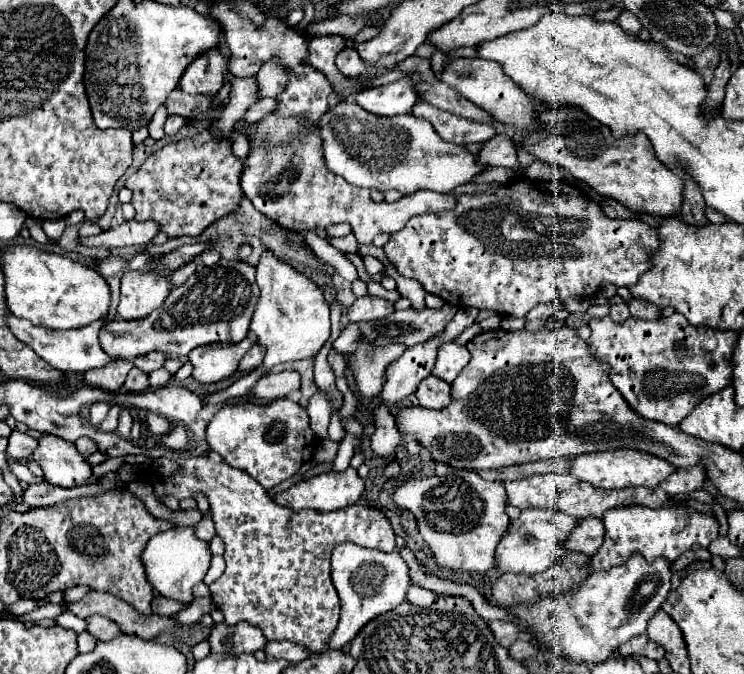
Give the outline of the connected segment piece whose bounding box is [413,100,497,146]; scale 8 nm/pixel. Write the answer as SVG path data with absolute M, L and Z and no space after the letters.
M419 100L413 106L413 114L429 120L433 124L433 128L437 132L441 132L441 138L447 142L453 142L453 144L463 144L463 146L465 144L485 144L487 140L491 140L497 134L493 124L455 116L455 114L439 110L423 100Z

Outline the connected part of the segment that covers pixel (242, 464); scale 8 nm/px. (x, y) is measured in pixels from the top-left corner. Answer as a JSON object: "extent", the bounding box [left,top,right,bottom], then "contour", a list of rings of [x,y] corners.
{"extent":[207,400,317,490],"contour":[[[273,400],[271,404],[229,404],[223,406],[207,426],[209,446],[223,456],[227,464],[247,472],[265,490],[289,480],[299,472],[303,462],[313,458],[317,436],[309,428],[305,408],[291,400]]]}

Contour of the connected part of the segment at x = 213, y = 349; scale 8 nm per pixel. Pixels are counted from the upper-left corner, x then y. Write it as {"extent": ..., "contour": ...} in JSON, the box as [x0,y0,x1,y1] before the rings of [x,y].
{"extent":[189,336,255,384],"contour":[[[247,336],[237,344],[209,344],[191,350],[189,360],[193,364],[193,378],[197,382],[211,384],[231,376],[237,370],[237,364],[243,358],[243,354],[255,342],[255,338]]]}

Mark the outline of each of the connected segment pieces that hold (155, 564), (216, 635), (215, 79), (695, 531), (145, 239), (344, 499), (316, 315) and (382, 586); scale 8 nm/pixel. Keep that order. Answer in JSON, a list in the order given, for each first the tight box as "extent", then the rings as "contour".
[{"extent":[141,526,211,602],"contour":[[[177,526],[167,532],[159,532],[151,536],[151,540],[147,542],[141,554],[141,560],[145,566],[147,580],[161,596],[181,600],[181,602],[191,602],[193,600],[191,588],[197,582],[201,582],[203,576],[207,574],[207,568],[211,562],[211,550],[207,542],[195,536],[195,530],[191,526]]]},{"extent":[209,622,267,654],"contour":[[[249,622],[239,624],[215,624],[209,636],[211,652],[227,652],[227,654],[241,654],[241,652],[257,652],[259,648],[265,648],[267,638],[259,628],[255,628]]]},{"extent":[179,50,227,96],"contour":[[[209,50],[207,54],[193,60],[185,70],[179,88],[187,94],[207,94],[213,96],[223,86],[223,74],[227,70],[227,60],[219,50]]]},{"extent":[589,506,719,572],"contour":[[[627,506],[627,508],[611,508],[603,514],[605,524],[605,542],[599,552],[591,558],[589,570],[599,572],[613,566],[619,566],[629,560],[631,554],[639,552],[647,560],[665,558],[675,562],[685,550],[691,548],[707,548],[713,538],[717,538],[719,522],[713,514],[699,512],[691,506],[667,506],[667,508],[645,508],[645,506]]]},{"extent":[81,220,159,248],"contour":[[[129,220],[113,230],[105,230],[97,236],[81,238],[85,246],[105,246],[105,248],[125,248],[125,246],[145,246],[159,232],[159,224],[155,222],[137,222]]]},{"extent":[273,468,363,512],"contour":[[[347,468],[343,472],[327,472],[327,474],[319,474],[319,476],[313,476],[309,480],[301,480],[297,484],[293,484],[291,488],[279,492],[273,496],[273,500],[279,504],[279,506],[287,506],[291,510],[303,510],[303,508],[309,508],[309,510],[317,510],[317,512],[331,512],[331,510],[341,510],[345,506],[353,506],[361,494],[363,494],[363,480],[359,478],[357,470],[353,468]]]},{"extent":[203,252,331,404],"contour":[[[271,252],[263,254],[263,258],[257,264],[257,286],[259,300],[251,320],[251,332],[257,336],[259,344],[265,346],[265,360],[259,368],[245,374],[227,389],[206,396],[203,399],[204,404],[222,404],[230,398],[248,394],[271,366],[281,362],[313,358],[331,336],[329,304],[323,298],[323,292],[307,276],[293,270],[285,262],[279,262]]]},{"extent":[327,542,409,650],"contour":[[[351,542],[337,544],[331,554],[331,578],[335,584],[335,590],[341,600],[341,620],[329,636],[327,646],[331,650],[345,648],[357,632],[371,622],[375,616],[381,616],[389,612],[391,608],[399,606],[405,600],[405,594],[409,590],[409,568],[405,560],[399,556],[399,552],[383,554],[379,550],[369,550],[363,546],[355,546]]]}]

